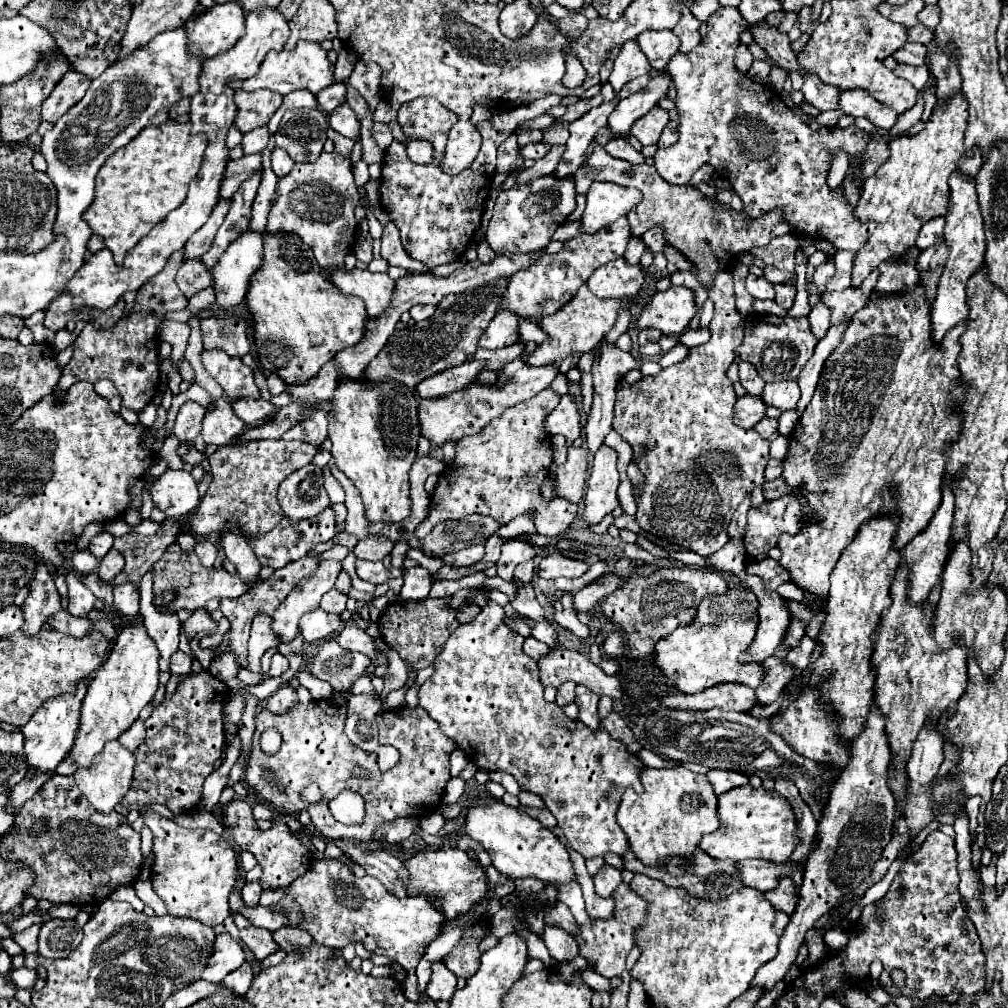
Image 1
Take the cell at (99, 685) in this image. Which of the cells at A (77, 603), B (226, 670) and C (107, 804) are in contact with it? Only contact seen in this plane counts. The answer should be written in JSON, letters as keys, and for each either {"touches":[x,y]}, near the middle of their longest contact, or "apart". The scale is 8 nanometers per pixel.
{"A":"apart","B":"apart","C":{"touches":[94,756]}}

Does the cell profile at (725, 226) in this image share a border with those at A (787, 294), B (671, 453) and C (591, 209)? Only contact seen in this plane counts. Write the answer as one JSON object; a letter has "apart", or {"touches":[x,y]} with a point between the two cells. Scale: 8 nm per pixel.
{"A":"apart","B":{"touches":[716,275]},"C":{"touches":[622,185]}}

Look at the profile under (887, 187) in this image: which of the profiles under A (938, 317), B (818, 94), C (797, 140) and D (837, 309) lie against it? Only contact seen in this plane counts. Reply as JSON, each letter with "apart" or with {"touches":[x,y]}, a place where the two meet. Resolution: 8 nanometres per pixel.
{"A":{"touches":[948,186]},"B":"apart","C":{"touches":[863,221]},"D":{"touches":[863,279]}}

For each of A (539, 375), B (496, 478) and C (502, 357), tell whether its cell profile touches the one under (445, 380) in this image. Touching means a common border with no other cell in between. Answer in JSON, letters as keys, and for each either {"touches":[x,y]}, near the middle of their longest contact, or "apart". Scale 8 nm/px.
{"A":{"touches":[448,392]},"B":"apart","C":{"touches":[477,360]}}

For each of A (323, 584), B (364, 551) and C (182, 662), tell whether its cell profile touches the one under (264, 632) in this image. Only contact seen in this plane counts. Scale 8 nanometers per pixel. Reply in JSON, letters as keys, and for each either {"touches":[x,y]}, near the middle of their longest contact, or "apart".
{"A":{"touches":[274,631]},"B":"apart","C":"apart"}

